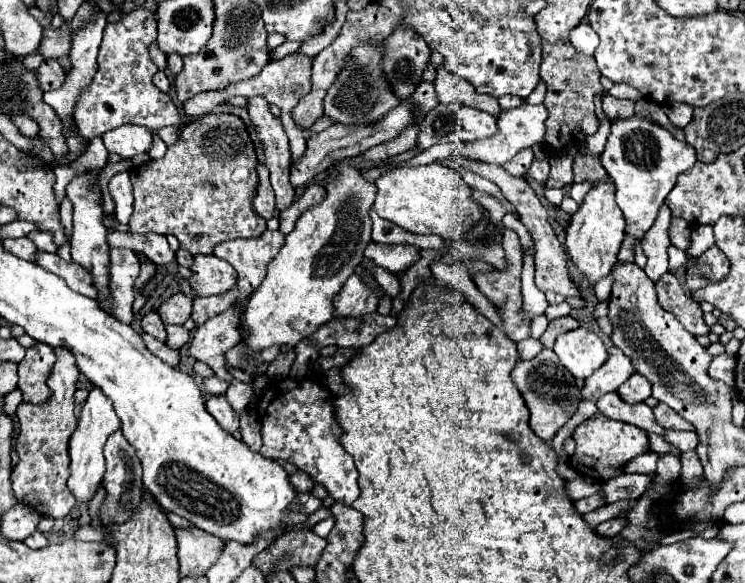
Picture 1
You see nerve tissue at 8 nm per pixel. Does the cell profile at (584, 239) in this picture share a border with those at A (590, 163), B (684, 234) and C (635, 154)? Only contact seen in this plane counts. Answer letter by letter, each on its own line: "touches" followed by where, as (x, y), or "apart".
A: touches (601, 182)
B: apart
C: touches (618, 206)

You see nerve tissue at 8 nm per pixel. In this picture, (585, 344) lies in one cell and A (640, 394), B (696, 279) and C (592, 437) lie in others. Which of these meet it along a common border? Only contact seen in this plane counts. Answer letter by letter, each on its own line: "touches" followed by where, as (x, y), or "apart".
A: apart
B: apart
C: apart

